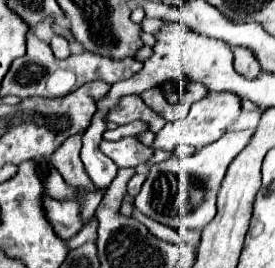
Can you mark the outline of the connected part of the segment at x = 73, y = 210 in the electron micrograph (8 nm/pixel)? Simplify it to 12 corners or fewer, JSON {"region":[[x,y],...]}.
{"region":[[44,199],[44,213],[60,239],[82,229],[80,203]]}

